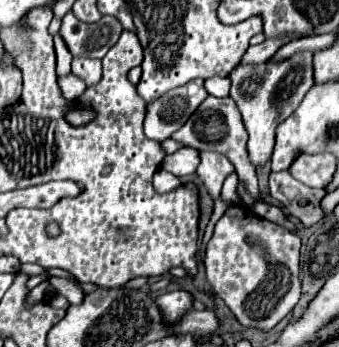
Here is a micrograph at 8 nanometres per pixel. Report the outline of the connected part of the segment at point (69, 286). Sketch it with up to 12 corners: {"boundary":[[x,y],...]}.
{"boundary":[[60,277],[48,281],[70,304],[82,304],[84,294],[74,282]]}

